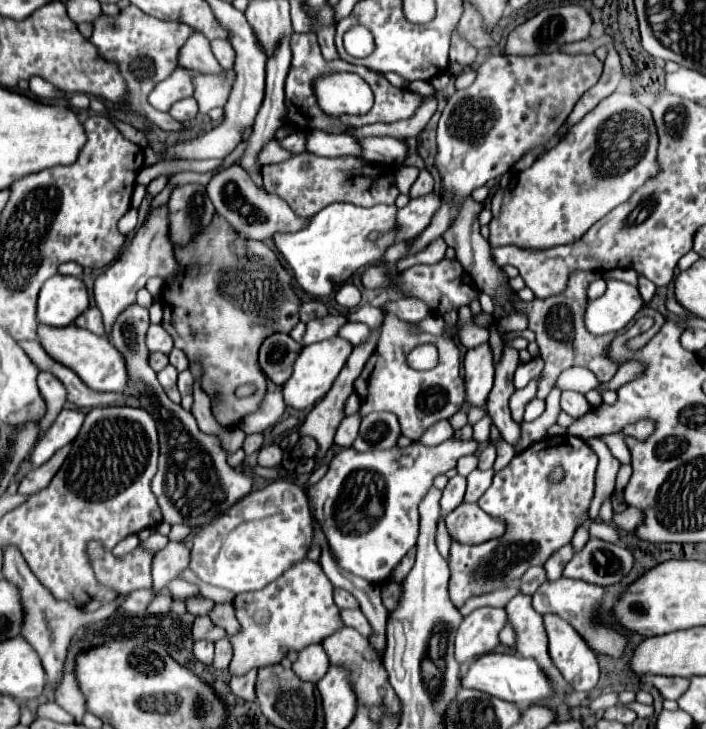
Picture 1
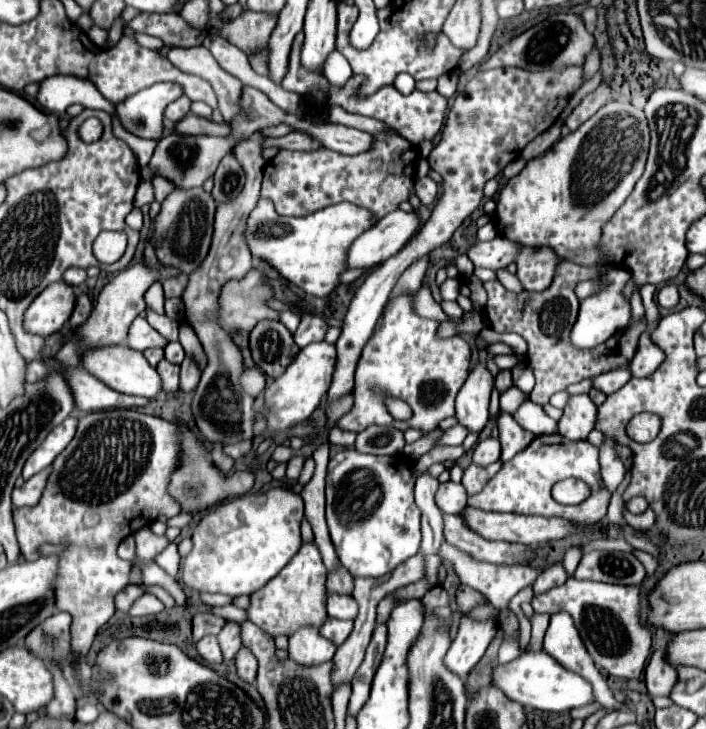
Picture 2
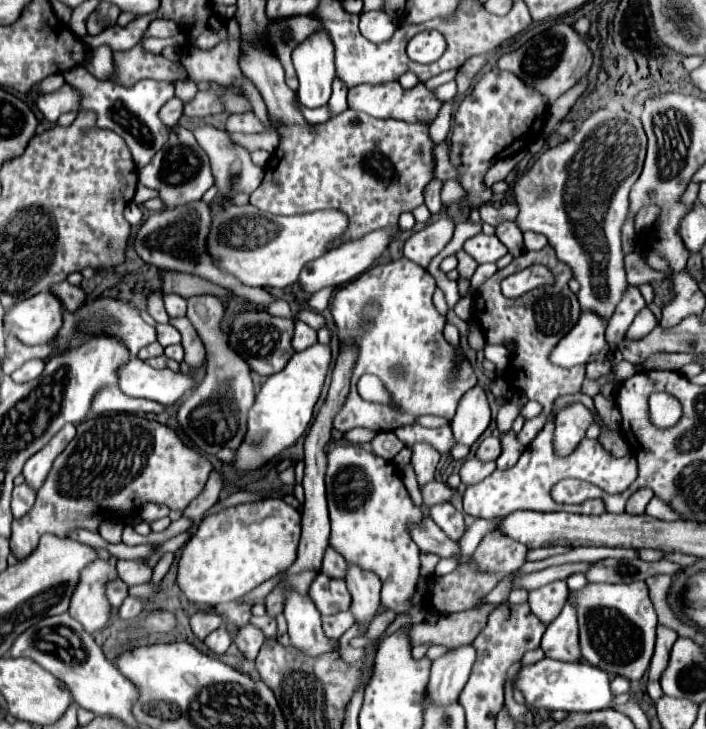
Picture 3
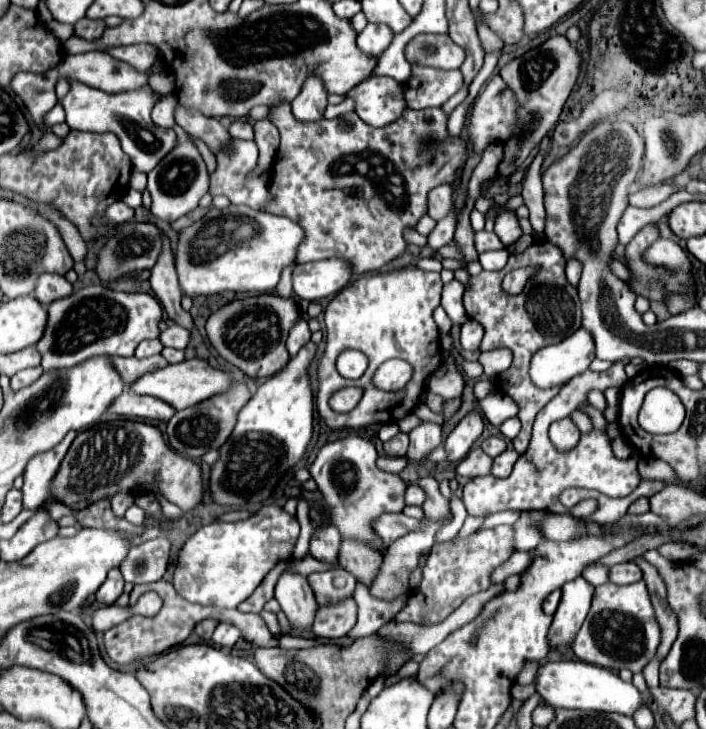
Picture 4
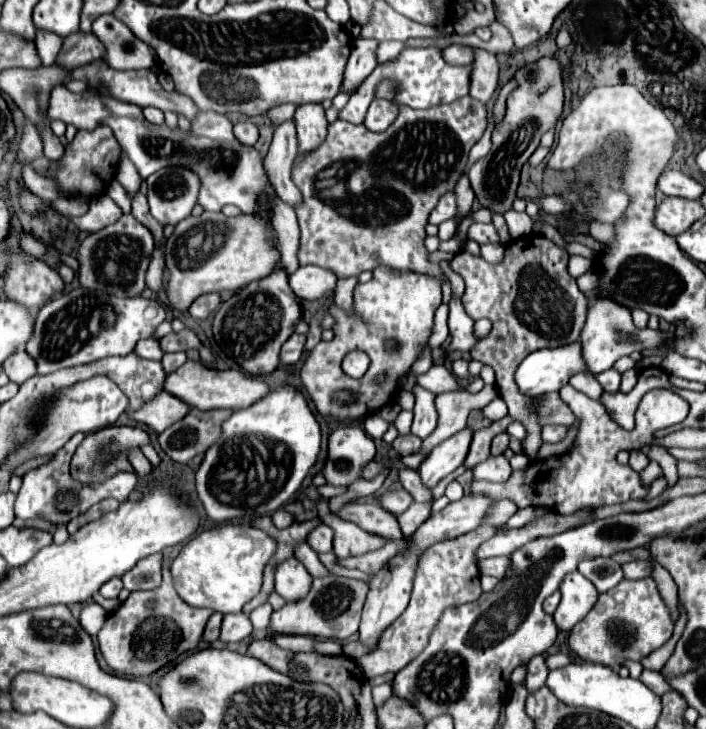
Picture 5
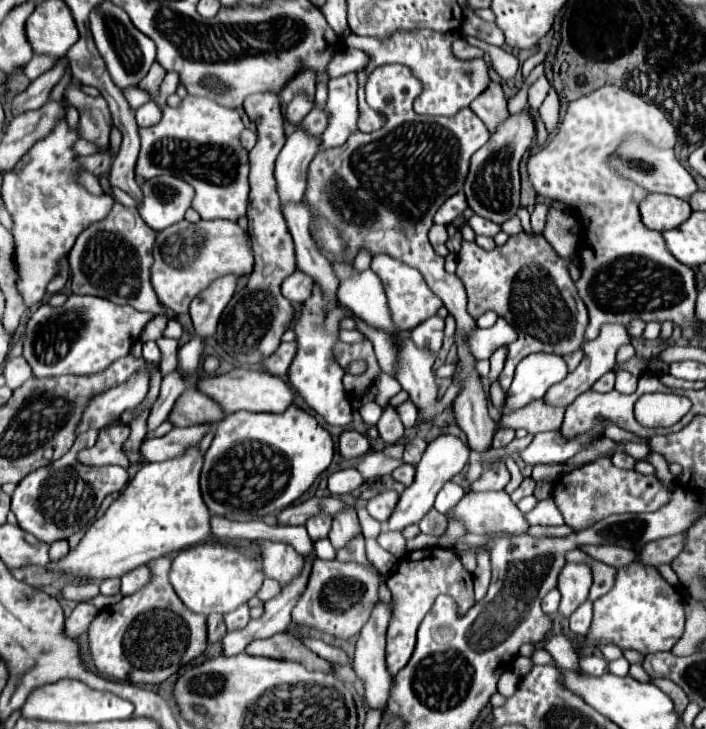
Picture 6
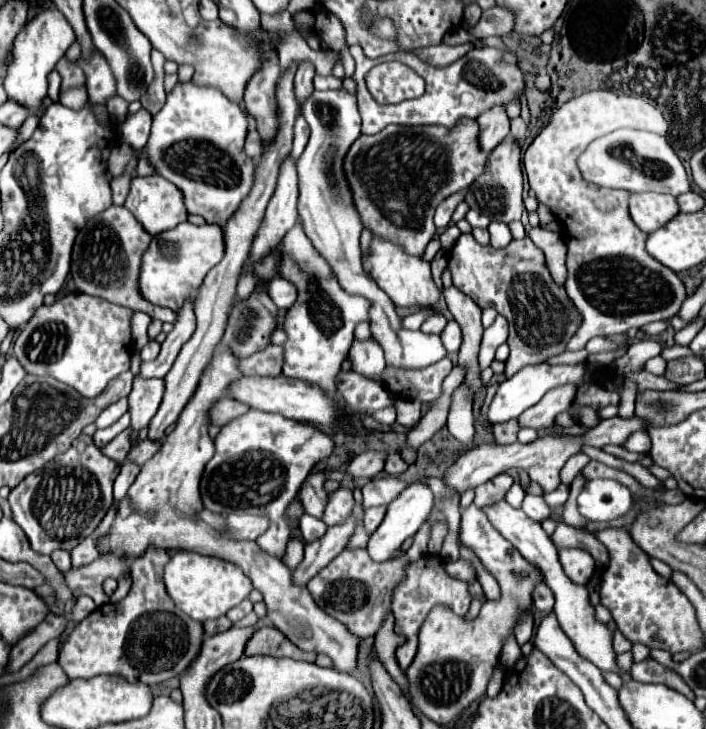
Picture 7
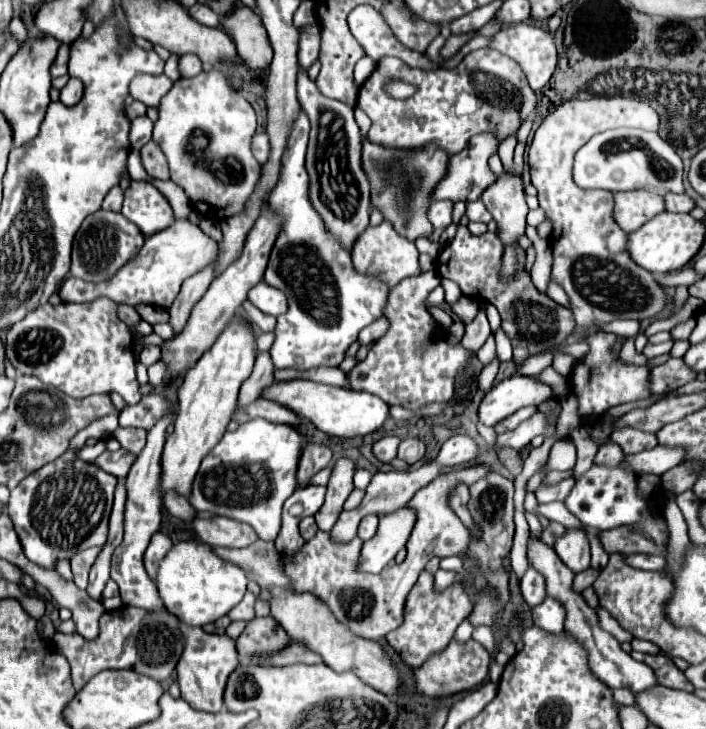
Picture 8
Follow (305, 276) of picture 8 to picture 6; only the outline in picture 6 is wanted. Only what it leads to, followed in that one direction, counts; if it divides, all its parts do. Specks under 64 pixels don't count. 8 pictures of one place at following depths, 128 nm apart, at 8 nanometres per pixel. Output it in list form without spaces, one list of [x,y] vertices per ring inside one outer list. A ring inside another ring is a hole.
[[[312,108],[300,126],[304,126],[310,134],[322,134],[324,128],[328,126],[328,118],[330,118],[330,114],[326,110]],[[314,286],[314,294],[310,300],[304,302],[300,320],[294,326],[296,336],[298,336],[296,338],[298,352],[288,370],[288,378],[294,384],[294,388],[300,392],[304,402],[316,414],[320,414],[330,426],[348,426],[352,422],[352,406],[342,388],[344,370],[336,364],[336,360],[332,356],[332,346],[338,342],[338,322],[344,316],[348,316],[348,312],[342,310],[338,306],[338,302],[334,302],[334,304],[324,302],[320,286]]]

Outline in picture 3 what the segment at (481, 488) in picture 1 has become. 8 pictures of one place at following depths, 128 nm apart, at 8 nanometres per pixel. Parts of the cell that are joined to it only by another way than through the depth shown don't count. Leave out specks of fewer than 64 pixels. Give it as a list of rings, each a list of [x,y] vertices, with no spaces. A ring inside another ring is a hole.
[[[466,458],[460,468],[460,478],[462,478],[462,484],[472,486],[484,480],[486,476],[490,476],[494,470],[496,470],[496,462],[480,462],[474,458]]]

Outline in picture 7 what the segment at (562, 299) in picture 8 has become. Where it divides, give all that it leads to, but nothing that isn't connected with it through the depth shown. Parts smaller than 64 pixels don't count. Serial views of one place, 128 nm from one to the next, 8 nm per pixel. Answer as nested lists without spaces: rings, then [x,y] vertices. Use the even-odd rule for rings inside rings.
[[[534,226],[528,232],[528,236],[532,238],[532,242],[538,248],[544,250],[552,278],[558,284],[564,284],[566,282],[566,244],[564,244],[562,236],[556,232],[550,232],[546,228],[540,228],[540,226]]]

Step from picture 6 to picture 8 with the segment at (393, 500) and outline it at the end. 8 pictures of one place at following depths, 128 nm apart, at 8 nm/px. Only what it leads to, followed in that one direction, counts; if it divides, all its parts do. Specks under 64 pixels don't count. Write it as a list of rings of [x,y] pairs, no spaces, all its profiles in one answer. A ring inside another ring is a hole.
[[[376,514],[366,516],[366,518],[360,522],[358,538],[362,538],[362,540],[370,540],[370,538],[376,534],[376,528],[378,528],[378,516],[376,516]]]

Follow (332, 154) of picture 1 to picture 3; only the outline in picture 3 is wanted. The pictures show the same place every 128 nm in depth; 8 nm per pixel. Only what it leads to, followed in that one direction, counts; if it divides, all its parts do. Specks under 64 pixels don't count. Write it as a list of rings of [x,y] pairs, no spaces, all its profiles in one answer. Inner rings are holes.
[[[268,130],[264,134],[242,134],[242,132],[232,132],[232,134],[226,132],[226,134],[232,138],[232,142],[246,148],[248,152],[252,152],[252,150],[268,150],[268,152],[272,152],[280,144],[280,134],[276,130]]]

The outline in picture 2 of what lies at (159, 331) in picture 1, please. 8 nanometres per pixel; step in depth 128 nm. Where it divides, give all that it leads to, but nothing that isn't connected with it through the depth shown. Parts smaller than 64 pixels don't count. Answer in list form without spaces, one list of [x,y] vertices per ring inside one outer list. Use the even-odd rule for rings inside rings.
[[[136,318],[132,322],[132,328],[130,328],[130,338],[128,338],[128,346],[134,348],[134,350],[146,350],[146,348],[164,348],[168,344],[168,340],[158,332],[154,330],[146,318]]]

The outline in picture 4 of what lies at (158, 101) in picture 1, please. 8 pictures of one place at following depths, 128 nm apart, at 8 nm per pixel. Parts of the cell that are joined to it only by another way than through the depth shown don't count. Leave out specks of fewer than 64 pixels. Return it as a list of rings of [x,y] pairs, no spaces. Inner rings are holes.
[[[70,80],[70,92],[60,100],[60,104],[66,110],[66,120],[70,128],[86,132],[114,132],[122,142],[122,150],[130,156],[133,169],[138,172],[150,172],[176,146],[174,130],[160,128],[150,118],[150,112],[158,98],[160,94],[154,92],[150,86],[136,88],[130,92],[108,94],[90,88],[78,80]]]

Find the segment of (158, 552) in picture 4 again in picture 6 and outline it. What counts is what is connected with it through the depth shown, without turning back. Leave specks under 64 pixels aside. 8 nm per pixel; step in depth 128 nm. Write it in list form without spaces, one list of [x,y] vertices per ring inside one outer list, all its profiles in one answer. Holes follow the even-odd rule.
[[[140,566],[128,574],[122,576],[122,594],[128,596],[128,594],[134,594],[136,590],[144,588],[148,582],[152,580],[152,574],[150,574],[150,568],[148,566]]]

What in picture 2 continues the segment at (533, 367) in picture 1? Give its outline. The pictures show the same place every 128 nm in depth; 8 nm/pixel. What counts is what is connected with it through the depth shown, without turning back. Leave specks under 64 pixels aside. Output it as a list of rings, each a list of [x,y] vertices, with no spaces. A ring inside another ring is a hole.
[[[516,364],[512,368],[514,374],[514,386],[522,388],[522,390],[532,390],[534,388],[534,374],[532,368],[528,364]]]

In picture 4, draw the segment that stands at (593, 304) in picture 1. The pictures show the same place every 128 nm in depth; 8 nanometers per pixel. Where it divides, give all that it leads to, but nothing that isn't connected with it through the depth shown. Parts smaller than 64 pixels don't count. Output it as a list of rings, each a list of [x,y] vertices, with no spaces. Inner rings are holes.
[[[578,328],[562,342],[536,352],[530,364],[530,376],[536,386],[552,388],[588,370],[594,358],[592,334],[586,328]]]

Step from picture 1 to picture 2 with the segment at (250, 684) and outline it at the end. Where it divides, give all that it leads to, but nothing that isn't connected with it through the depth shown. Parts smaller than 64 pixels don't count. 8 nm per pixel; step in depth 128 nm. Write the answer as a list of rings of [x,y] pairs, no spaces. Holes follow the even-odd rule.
[[[240,648],[238,656],[236,656],[236,674],[238,674],[238,678],[242,678],[248,684],[254,684],[256,670],[258,670],[258,662],[252,656],[252,652],[248,652],[248,648]]]

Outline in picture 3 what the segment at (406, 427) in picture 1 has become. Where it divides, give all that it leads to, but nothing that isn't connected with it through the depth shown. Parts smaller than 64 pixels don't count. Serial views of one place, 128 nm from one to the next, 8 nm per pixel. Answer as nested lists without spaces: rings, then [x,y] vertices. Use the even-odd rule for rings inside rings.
[[[402,256],[394,262],[372,266],[370,270],[360,274],[356,280],[344,284],[336,292],[330,310],[338,328],[338,338],[358,338],[360,346],[360,356],[352,374],[348,400],[334,418],[336,430],[348,432],[356,426],[374,432],[396,430],[400,426],[414,424],[416,418],[424,414],[434,414],[452,420],[462,394],[476,384],[476,374],[460,346],[452,346],[444,340],[442,330],[446,326],[446,318],[438,314],[432,304],[434,290],[434,278],[424,268],[412,264],[412,260]],[[372,300],[380,304],[380,314],[374,318],[372,326],[366,332],[360,332],[358,322],[362,318],[362,306]],[[398,366],[404,370],[402,374],[392,372]],[[362,374],[378,376],[384,386],[392,392],[398,410],[362,400],[356,390],[356,382]]]

